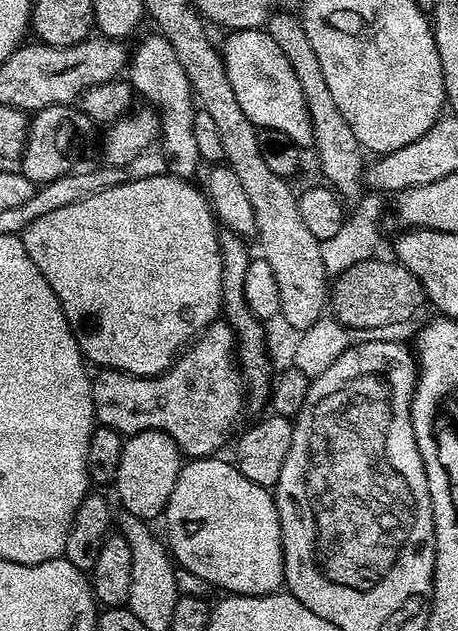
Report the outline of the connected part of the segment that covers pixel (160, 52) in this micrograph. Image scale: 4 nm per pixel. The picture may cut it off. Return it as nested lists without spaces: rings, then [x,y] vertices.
[[[151,31],[151,34],[140,43],[129,57],[125,69],[131,82],[132,90],[144,97],[156,113],[159,114],[159,132],[161,146],[167,156],[166,168],[176,177],[194,178],[194,173],[201,166],[201,158],[197,151],[197,138],[193,135],[193,119],[197,112],[197,101],[191,92],[191,84],[185,75],[185,67],[181,67],[181,59],[177,59],[177,51],[173,51],[173,43],[165,39],[162,33]]]

